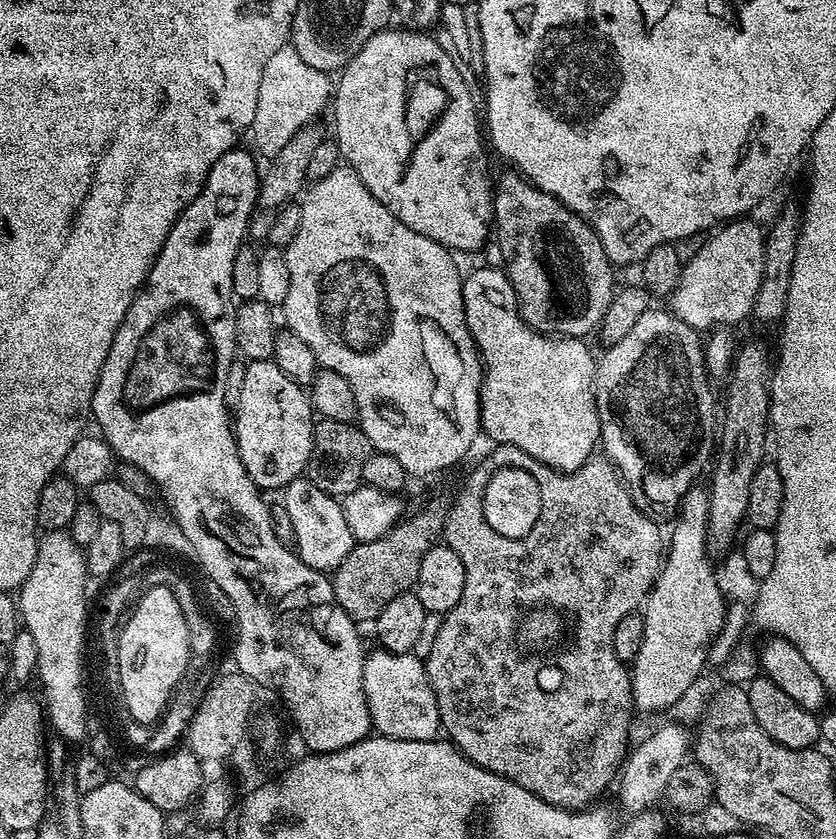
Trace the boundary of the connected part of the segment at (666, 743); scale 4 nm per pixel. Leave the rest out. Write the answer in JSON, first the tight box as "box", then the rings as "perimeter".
{"box":[618,724,690,814],"perimeter":[[[664,724],[661,728],[656,728],[640,745],[628,754],[622,765],[622,771],[618,776],[618,788],[620,784],[620,804],[628,811],[628,814],[639,814],[649,811],[656,803],[661,803],[664,791],[666,790],[666,782],[670,782],[670,777],[674,775],[674,770],[678,770],[678,766],[686,763],[690,756],[690,732],[683,728],[680,724]]]}

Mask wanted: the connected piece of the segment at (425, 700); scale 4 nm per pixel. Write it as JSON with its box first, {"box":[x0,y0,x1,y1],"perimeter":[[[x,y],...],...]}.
{"box":[362,651,441,740],"perimeter":[[[369,651],[364,658],[362,684],[372,718],[372,727],[379,735],[399,740],[435,740],[441,735],[440,711],[434,698],[434,690],[426,675],[425,661],[419,660],[411,652]]]}

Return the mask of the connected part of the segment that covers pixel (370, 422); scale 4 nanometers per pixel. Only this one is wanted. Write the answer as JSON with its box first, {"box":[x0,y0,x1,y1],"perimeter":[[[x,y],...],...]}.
{"box":[282,166,482,478],"perimeter":[[[347,166],[335,168],[333,172],[326,174],[326,178],[315,181],[303,193],[299,206],[301,221],[298,232],[284,248],[286,266],[290,266],[290,294],[286,294],[282,305],[284,316],[288,319],[287,327],[294,334],[298,334],[298,338],[302,338],[302,342],[306,342],[310,350],[314,350],[314,358],[320,368],[334,370],[342,374],[346,382],[350,382],[350,390],[354,390],[356,399],[358,426],[366,434],[366,438],[370,438],[375,451],[390,454],[390,458],[398,458],[398,462],[402,462],[402,466],[412,478],[432,476],[435,472],[458,463],[471,450],[476,435],[479,437],[482,432],[480,427],[482,365],[480,352],[466,326],[462,302],[464,282],[462,272],[456,269],[457,257],[438,242],[410,230],[410,226],[403,224],[389,208],[378,202],[378,198],[374,198],[374,194],[370,194],[370,190],[366,190],[359,174]]]}

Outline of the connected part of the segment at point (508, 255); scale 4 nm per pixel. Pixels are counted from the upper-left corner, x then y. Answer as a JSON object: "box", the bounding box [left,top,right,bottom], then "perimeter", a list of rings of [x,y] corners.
{"box":[492,170,614,338],"perimeter":[[[515,170],[495,181],[492,215],[494,240],[496,236],[504,259],[502,270],[514,286],[523,320],[537,332],[557,338],[584,338],[587,332],[595,333],[614,295],[614,264],[595,230],[578,212],[571,212]]]}

